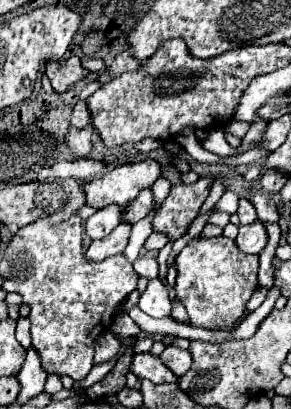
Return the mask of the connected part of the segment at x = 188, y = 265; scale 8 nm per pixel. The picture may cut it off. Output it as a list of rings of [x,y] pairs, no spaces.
[[[224,235],[220,237],[194,237],[176,255],[176,297],[184,303],[190,323],[194,327],[220,329],[232,325],[242,317],[246,301],[258,287],[258,255],[242,253],[236,243]]]

